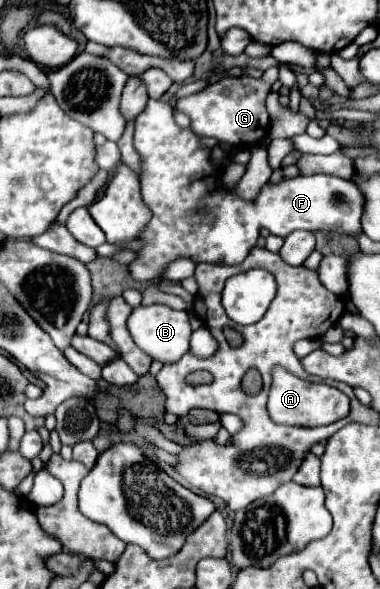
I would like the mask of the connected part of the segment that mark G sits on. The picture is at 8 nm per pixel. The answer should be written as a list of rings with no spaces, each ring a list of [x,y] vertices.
[[[278,66],[268,68],[262,78],[248,78],[248,76],[222,78],[204,88],[202,92],[180,98],[176,102],[176,110],[190,116],[192,132],[198,136],[216,138],[220,144],[228,146],[258,144],[268,134],[270,118],[266,114],[264,100],[276,80],[278,80]]]

